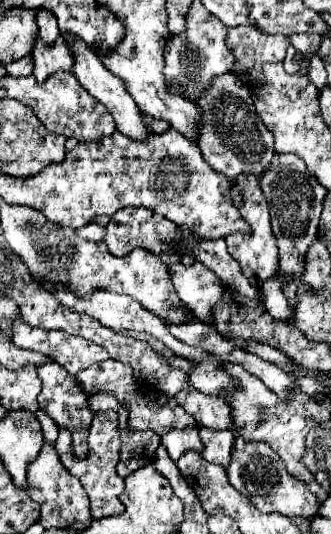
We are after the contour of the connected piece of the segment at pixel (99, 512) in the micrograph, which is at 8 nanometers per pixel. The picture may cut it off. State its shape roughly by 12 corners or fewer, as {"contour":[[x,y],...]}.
{"contour":[[97,412],[89,430],[89,458],[71,454],[69,432],[55,450],[79,478],[91,516],[123,512],[123,478],[115,412]]}

